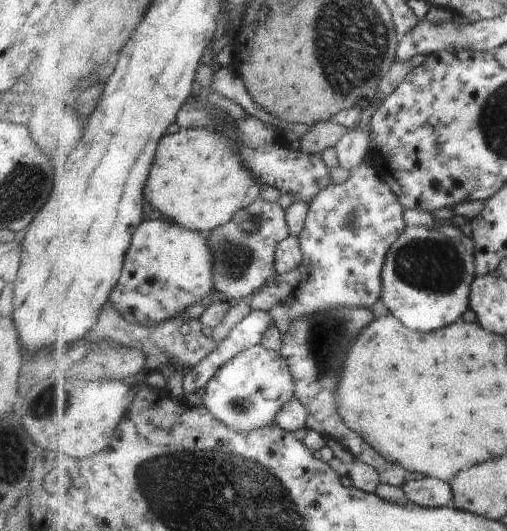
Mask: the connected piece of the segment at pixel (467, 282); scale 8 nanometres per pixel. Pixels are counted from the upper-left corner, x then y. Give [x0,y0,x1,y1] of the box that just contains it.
[384,225,476,331]

